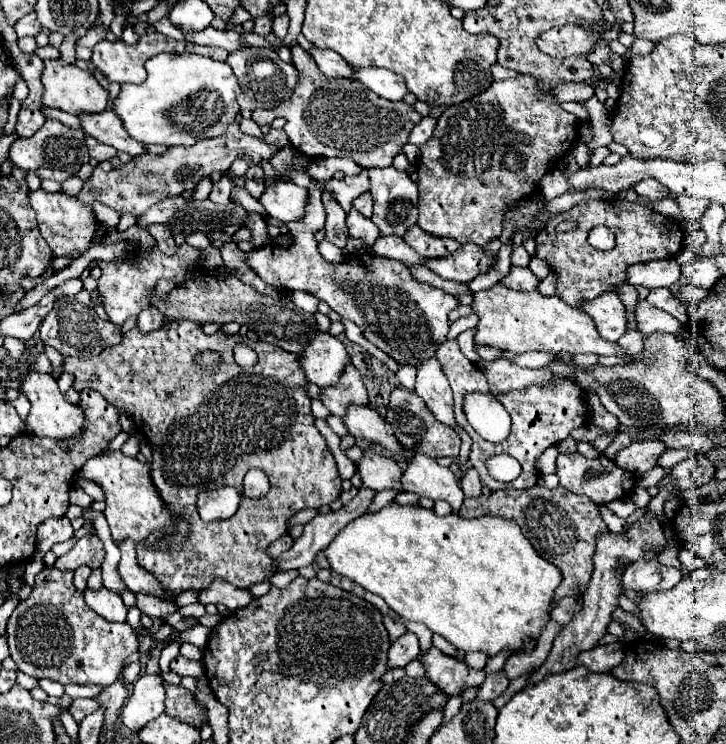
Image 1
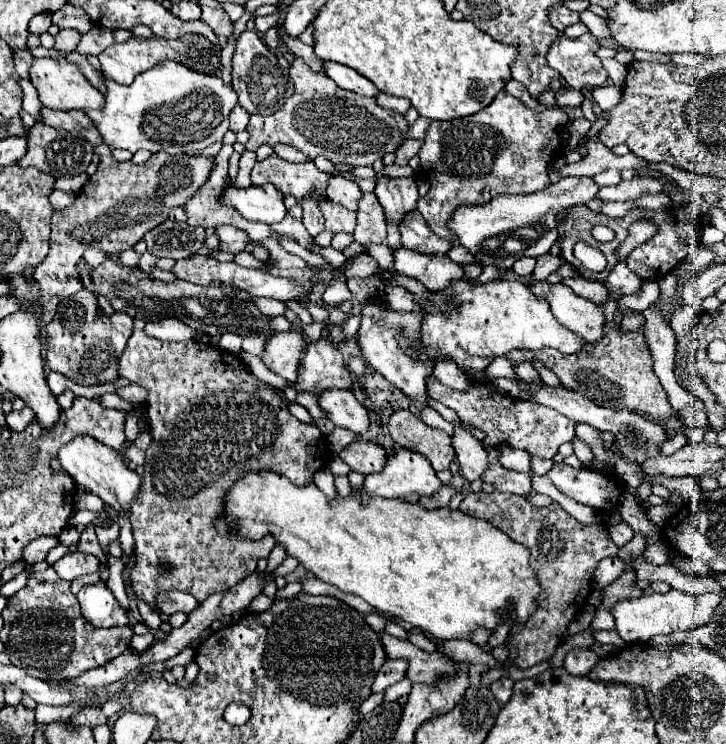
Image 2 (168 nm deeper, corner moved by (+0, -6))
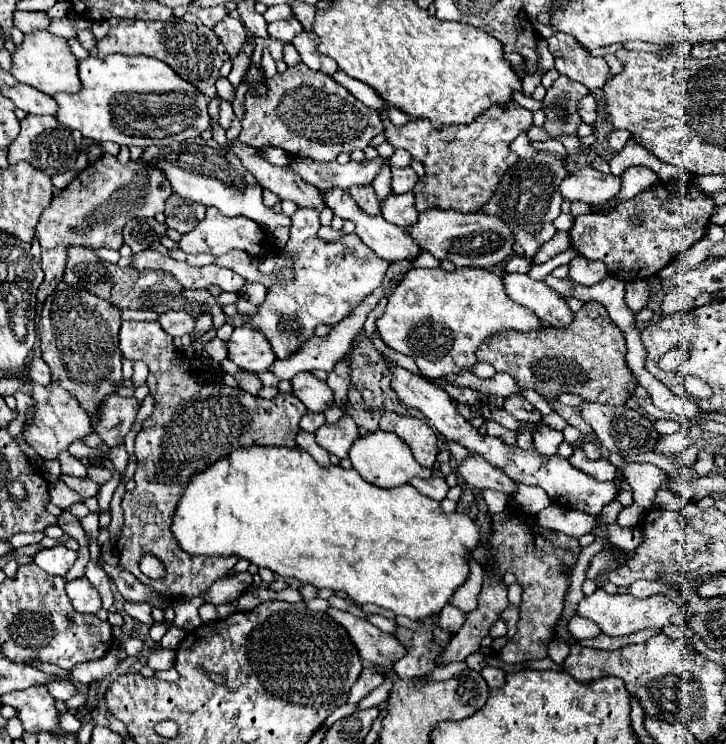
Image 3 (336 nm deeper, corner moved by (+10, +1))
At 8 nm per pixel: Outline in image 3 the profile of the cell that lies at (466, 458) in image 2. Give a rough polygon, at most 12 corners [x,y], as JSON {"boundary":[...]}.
{"boundary":[[468,453],[458,475],[474,489],[490,487],[508,495],[516,491],[502,469],[482,455]]}

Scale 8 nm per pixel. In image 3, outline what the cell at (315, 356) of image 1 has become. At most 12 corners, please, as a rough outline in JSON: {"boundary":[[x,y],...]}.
{"boundary":[[236,327],[228,357],[242,369],[270,371],[276,355],[264,333]]}

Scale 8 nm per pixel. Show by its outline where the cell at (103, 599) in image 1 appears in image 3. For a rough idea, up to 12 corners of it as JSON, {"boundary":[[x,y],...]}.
{"boundary":[[86,577],[66,583],[80,613],[96,613],[102,599]]}

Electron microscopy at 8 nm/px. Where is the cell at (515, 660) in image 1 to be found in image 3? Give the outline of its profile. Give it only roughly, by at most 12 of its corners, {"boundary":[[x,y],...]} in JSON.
{"boundary":[[596,589],[578,605],[610,637],[662,629],[684,609],[664,593]]}

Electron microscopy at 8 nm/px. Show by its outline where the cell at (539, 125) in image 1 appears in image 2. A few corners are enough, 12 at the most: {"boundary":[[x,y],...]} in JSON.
{"boundary":[[506,90],[430,122],[418,150],[428,226],[458,206],[550,186],[568,118]]}

